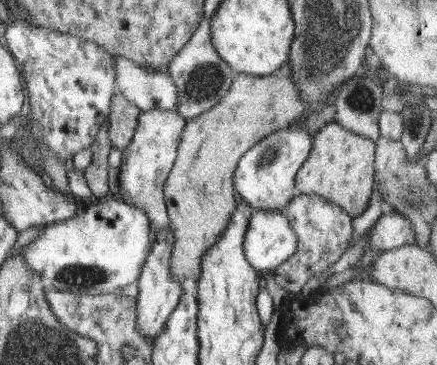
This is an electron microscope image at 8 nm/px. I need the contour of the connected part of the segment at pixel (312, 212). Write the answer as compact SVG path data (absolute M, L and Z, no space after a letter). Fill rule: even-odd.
M299 194L284 210L298 235L296 254L291 256L282 266L272 273L276 282L295 296L308 284L312 276L327 270L328 266L336 264L340 256L350 246L354 235L354 216L348 214L336 202L318 194Z

